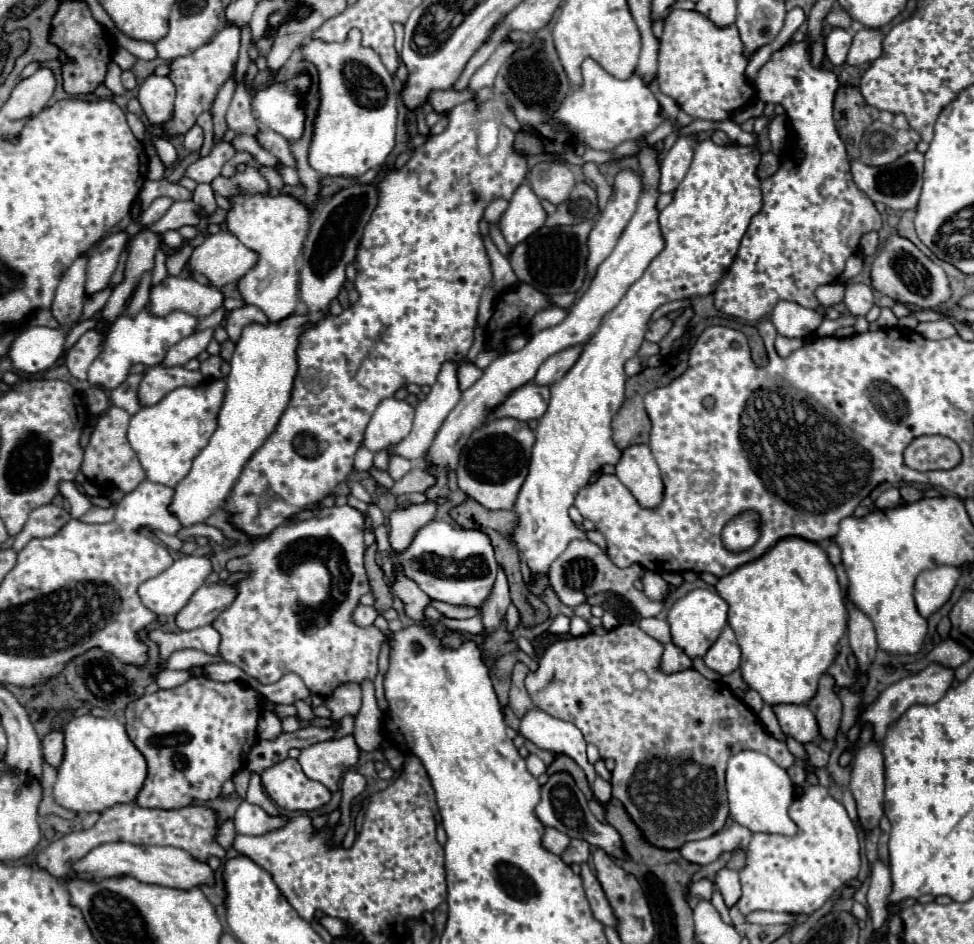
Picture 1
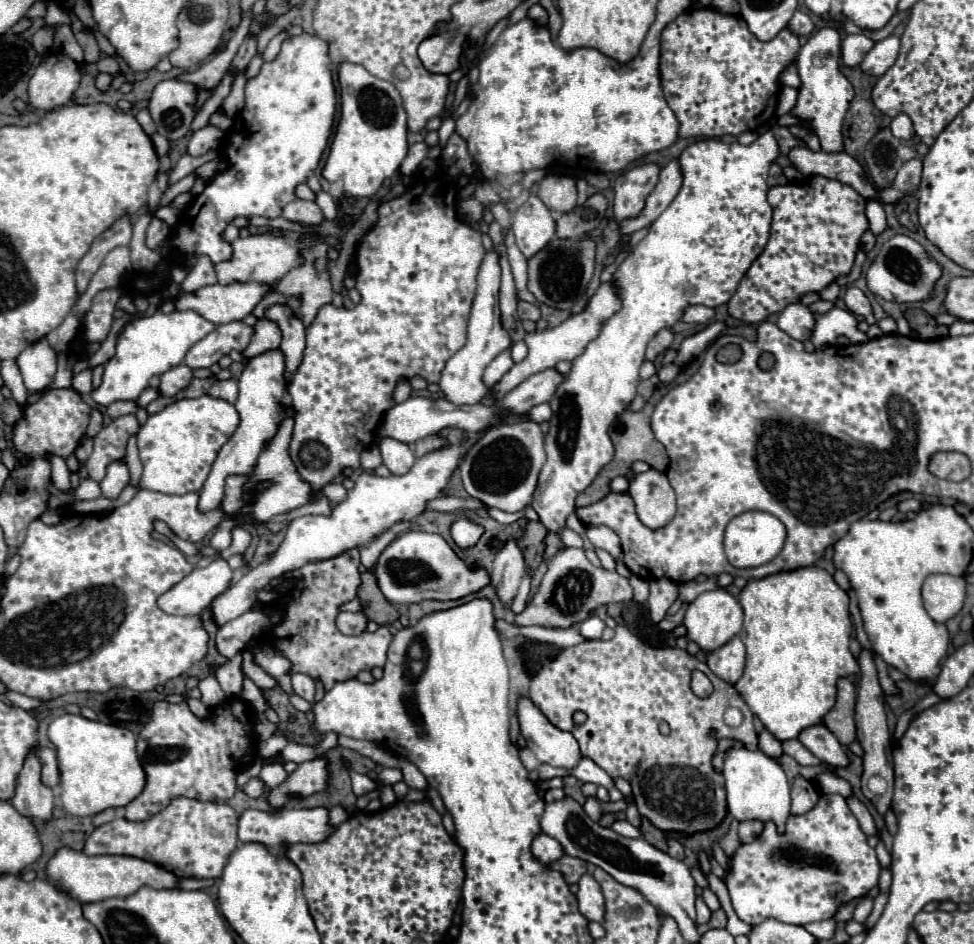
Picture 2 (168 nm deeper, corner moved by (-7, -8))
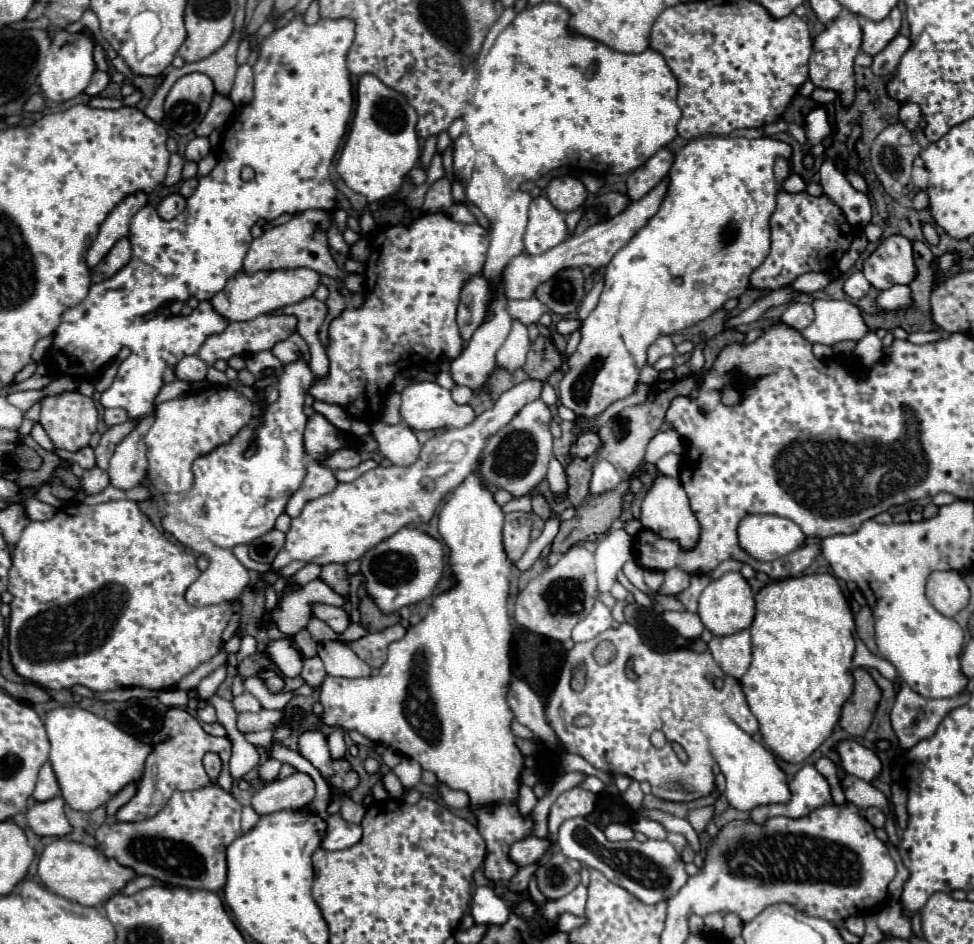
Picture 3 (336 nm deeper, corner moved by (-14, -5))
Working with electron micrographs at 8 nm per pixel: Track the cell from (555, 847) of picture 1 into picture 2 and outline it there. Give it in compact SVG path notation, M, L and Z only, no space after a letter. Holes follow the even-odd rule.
M539 833L531 843L531 853L537 861L541 861L543 865L549 865L549 863L557 861L559 857L563 857L563 847L553 837L547 837L545 833Z

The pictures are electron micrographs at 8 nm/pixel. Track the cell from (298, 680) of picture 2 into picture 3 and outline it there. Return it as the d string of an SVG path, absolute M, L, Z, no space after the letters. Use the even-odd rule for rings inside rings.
M318 656L316 658L306 658L304 660L304 668L302 668L300 675L310 688L318 690L320 684L324 682L324 678L326 678L326 670L324 670L322 660Z

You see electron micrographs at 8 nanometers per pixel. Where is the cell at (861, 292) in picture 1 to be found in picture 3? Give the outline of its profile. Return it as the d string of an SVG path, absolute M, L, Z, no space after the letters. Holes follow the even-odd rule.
M862 272L850 274L848 280L846 280L846 284L844 284L844 292L846 292L850 298L854 298L854 300L864 298L864 296L868 294L868 290L870 290L870 282L864 278Z

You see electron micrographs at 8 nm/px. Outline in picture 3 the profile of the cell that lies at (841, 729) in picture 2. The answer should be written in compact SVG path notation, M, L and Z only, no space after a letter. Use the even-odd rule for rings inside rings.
M864 668L854 670L854 692L842 708L838 722L840 728L852 736L864 736L872 722L878 700L880 690L870 678L870 674Z

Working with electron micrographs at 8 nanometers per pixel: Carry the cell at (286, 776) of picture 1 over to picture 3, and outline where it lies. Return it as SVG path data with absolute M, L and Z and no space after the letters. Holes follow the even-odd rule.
M274 758L266 760L266 762L260 766L260 776L262 776L262 780L266 780L266 782L274 782L274 780L278 778L280 766L282 766L282 764L280 764L278 760L274 760Z

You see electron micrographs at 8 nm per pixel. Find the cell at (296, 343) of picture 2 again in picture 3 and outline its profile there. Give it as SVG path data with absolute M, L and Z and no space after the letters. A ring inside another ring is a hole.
M304 358L282 366L278 378L280 398L266 408L264 416L254 418L230 444L220 446L194 462L194 486L176 510L180 518L198 526L216 546L234 548L236 544L250 544L254 538L270 532L276 518L284 512L288 498L300 488L306 474L302 462L302 432L308 420L304 414L304 396L312 380L314 374ZM252 438L256 438L258 452L252 458L244 458L244 450ZM202 508L206 508L204 514Z

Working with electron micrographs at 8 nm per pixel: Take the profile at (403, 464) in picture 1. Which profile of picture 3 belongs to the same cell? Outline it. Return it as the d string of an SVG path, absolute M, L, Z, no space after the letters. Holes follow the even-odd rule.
M378 422L372 426L372 436L378 442L378 450L394 466L412 466L422 450L414 432L402 422L396 426Z

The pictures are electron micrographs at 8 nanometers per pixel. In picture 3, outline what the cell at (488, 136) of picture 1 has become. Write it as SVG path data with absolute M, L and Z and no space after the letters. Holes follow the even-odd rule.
M542 2L538 6L528 6L524 8L514 22L496 38L492 50L488 52L484 66L480 68L480 74L476 78L476 86L474 92L464 108L464 120L466 120L466 130L470 134L470 140L474 144L476 152L482 152L486 156L492 158L494 166L512 182L512 184L522 184L528 180L538 180L544 174L548 174L554 168L572 164L572 162L596 162L595 172L601 175L606 173L621 175L626 172L636 170L638 166L642 166L650 156L654 156L660 148L668 146L678 134L676 134L676 126L682 118L682 110L676 104L676 92L678 92L678 82L674 78L674 74L670 72L670 68L666 66L666 60L662 58L660 52L648 48L642 54L636 56L624 56L622 52L616 52L608 46L604 46L602 42L584 38L584 36L576 36L568 30L568 18L570 14L560 6L560 4L552 4L552 2Z

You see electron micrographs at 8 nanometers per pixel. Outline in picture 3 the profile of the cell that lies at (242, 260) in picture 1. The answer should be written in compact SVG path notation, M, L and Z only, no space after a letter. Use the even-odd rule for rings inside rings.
M306 210L298 216L292 216L290 222L274 226L266 230L262 236L254 238L250 244L250 250L244 258L242 272L254 274L254 272L268 272L268 270L292 270L292 268L312 268L318 274L326 274L332 278L338 278L344 282L344 286L350 292L364 292L364 278L358 274L346 274L340 272L336 262L330 256L330 248L326 242L326 232L330 226L330 216L324 210Z

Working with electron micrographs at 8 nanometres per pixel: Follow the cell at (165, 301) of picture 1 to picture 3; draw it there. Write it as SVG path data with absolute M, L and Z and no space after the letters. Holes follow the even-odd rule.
M298 268L298 270L274 270L274 272L256 272L252 276L246 276L244 272L238 272L232 276L224 290L212 296L210 304L212 308L224 316L226 320L252 320L260 314L268 314L276 308L300 302L318 288L320 274L310 268Z

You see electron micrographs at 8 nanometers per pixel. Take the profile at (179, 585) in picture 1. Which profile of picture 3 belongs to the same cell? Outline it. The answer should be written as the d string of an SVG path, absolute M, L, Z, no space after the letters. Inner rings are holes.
M206 538L196 540L196 550L206 552L210 566L186 590L186 602L192 606L210 606L238 598L248 586L248 570L238 562L232 550L214 546Z

